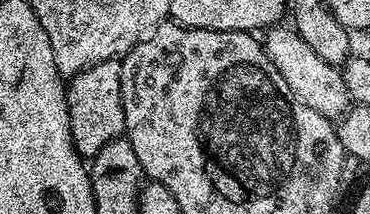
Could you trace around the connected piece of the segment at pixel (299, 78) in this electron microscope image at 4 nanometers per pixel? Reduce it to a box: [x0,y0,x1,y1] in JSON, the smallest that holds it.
[264,28,352,119]

